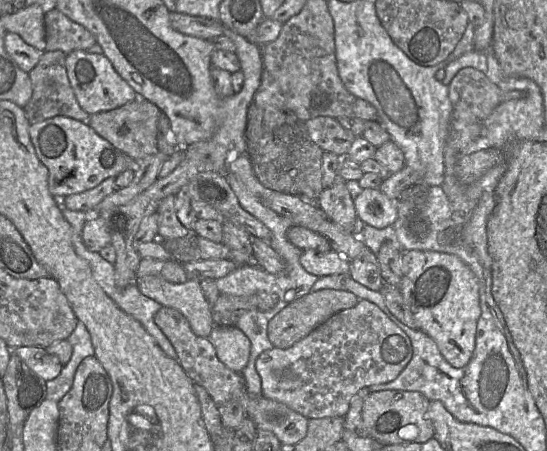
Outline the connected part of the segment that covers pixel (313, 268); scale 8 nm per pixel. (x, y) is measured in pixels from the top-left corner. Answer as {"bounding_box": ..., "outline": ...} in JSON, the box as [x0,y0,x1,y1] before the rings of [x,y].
{"bounding_box":[300,250,350,276],"outline":[[[302,250],[300,263],[309,273],[317,276],[332,274],[349,275],[350,261],[334,250],[319,252],[317,250]]]}

